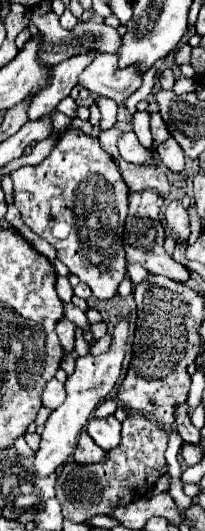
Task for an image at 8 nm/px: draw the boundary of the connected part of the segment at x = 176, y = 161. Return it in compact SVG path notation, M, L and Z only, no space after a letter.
M169 138L167 142L159 144L157 154L159 154L161 162L163 162L169 170L173 170L173 172L181 172L181 170L183 170L185 154L183 154L183 150L179 148L179 144L177 144L175 138Z

